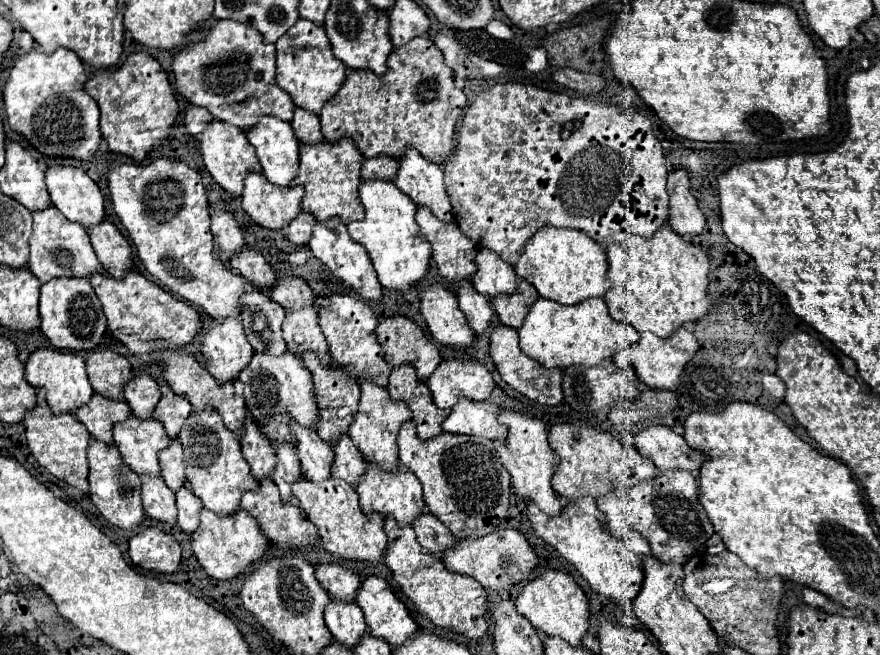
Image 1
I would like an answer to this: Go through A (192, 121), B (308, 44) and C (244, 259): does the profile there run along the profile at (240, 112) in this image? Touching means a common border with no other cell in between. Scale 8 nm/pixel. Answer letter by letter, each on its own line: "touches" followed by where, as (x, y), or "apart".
A: touches (205, 109)
B: touches (275, 78)
C: apart

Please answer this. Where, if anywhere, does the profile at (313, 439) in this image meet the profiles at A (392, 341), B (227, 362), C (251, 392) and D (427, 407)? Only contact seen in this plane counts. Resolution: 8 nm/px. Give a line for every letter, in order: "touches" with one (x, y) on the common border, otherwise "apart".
A: apart
B: apart
C: touches (298, 424)
D: apart

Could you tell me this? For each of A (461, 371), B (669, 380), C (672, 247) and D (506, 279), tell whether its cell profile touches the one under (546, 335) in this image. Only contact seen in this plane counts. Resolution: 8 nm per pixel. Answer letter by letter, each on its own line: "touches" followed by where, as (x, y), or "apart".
A: apart
B: touches (626, 348)
C: touches (617, 319)
D: apart

